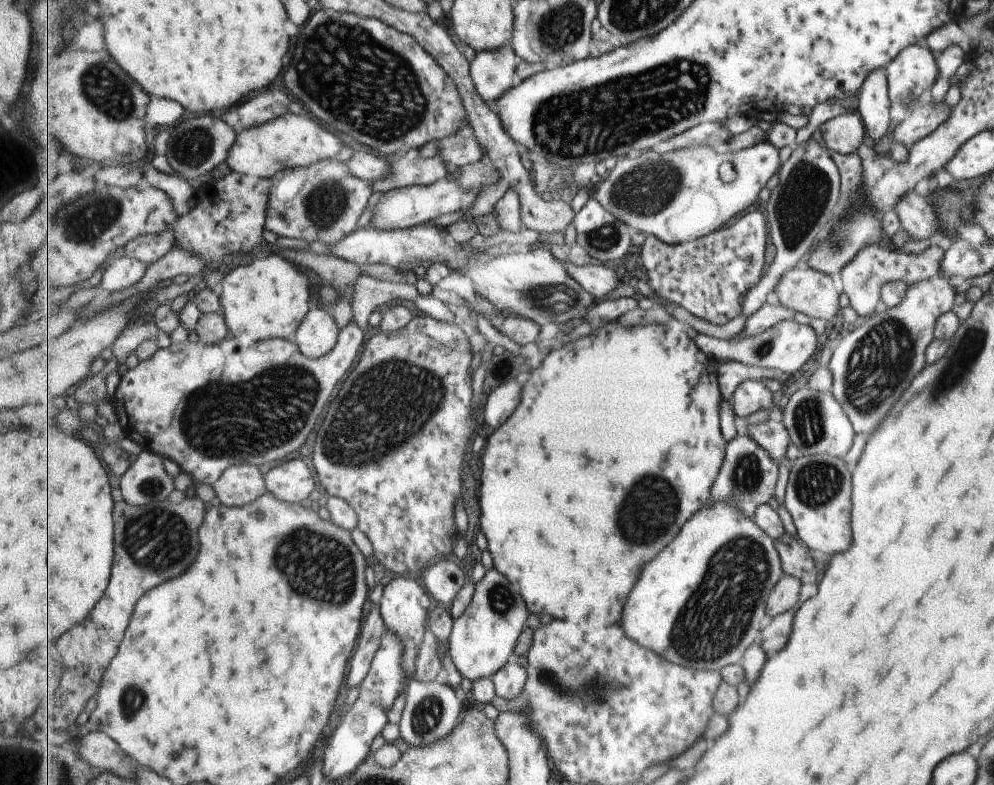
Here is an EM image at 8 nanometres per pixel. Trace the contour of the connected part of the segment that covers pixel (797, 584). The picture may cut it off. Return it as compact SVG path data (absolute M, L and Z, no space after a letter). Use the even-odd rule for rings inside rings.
M784 574L768 599L769 620L793 610L799 604L801 585L801 580L795 578L795 576Z

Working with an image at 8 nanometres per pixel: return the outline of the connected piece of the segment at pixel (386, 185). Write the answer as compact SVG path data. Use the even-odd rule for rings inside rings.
M413 148L405 158L391 164L391 172L373 182L375 192L389 192L405 186L433 185L439 180L449 179L452 171L441 156L432 154L430 158L418 156L421 148Z

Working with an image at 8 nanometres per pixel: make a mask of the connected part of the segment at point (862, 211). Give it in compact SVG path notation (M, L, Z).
M819 127L812 134L812 139L819 144L820 147L825 148L835 164L840 180L840 200L841 208L834 211L831 216L831 221L828 223L826 232L822 233L815 243L809 248L807 256L805 256L804 266L816 269L818 272L825 272L826 275L840 274L847 264L851 263L856 258L857 252L861 252L863 248L869 246L877 246L877 248L887 248L887 250L895 250L893 243L889 240L889 236L885 236L881 232L881 218L880 213L875 212L871 208L871 204L867 206L861 196L861 188L865 188L862 179L862 166L859 156L855 153L843 155L833 150L829 150L825 146L821 138Z

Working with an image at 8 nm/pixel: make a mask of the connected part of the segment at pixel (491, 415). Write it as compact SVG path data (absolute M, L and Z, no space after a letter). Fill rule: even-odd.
M516 380L497 388L487 400L487 404L482 407L481 421L493 430L503 426L519 406L519 396L521 396L521 384Z

